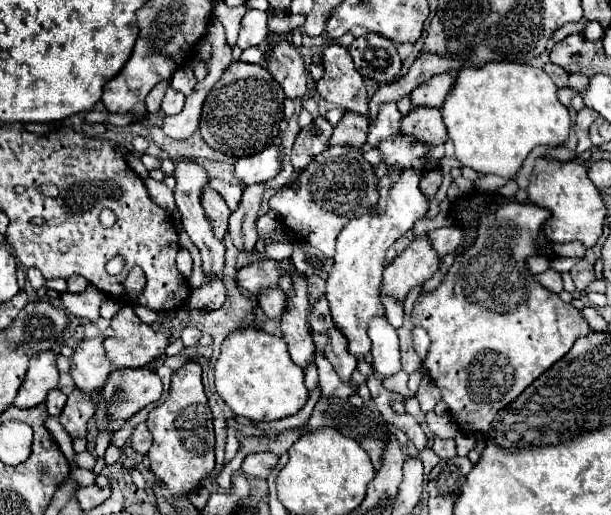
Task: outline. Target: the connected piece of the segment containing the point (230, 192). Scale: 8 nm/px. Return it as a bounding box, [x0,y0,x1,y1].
[209,178,241,210]

